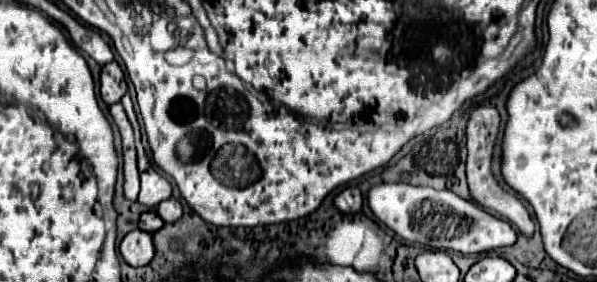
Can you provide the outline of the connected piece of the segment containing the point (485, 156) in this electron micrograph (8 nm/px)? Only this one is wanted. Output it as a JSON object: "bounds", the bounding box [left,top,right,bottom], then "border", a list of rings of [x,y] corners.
{"bounds":[466,106,534,236],"border":[[[480,106],[476,110],[472,110],[470,120],[468,120],[468,128],[466,128],[466,148],[468,148],[468,160],[466,160],[466,174],[468,174],[468,186],[470,186],[470,196],[484,206],[486,210],[496,212],[498,216],[506,218],[510,224],[514,224],[518,228],[518,232],[532,236],[534,232],[534,222],[526,210],[526,206],[522,204],[522,200],[504,190],[498,180],[494,178],[490,166],[492,166],[492,154],[494,154],[494,142],[498,138],[498,130],[500,130],[500,114],[496,108],[492,106]]]}

